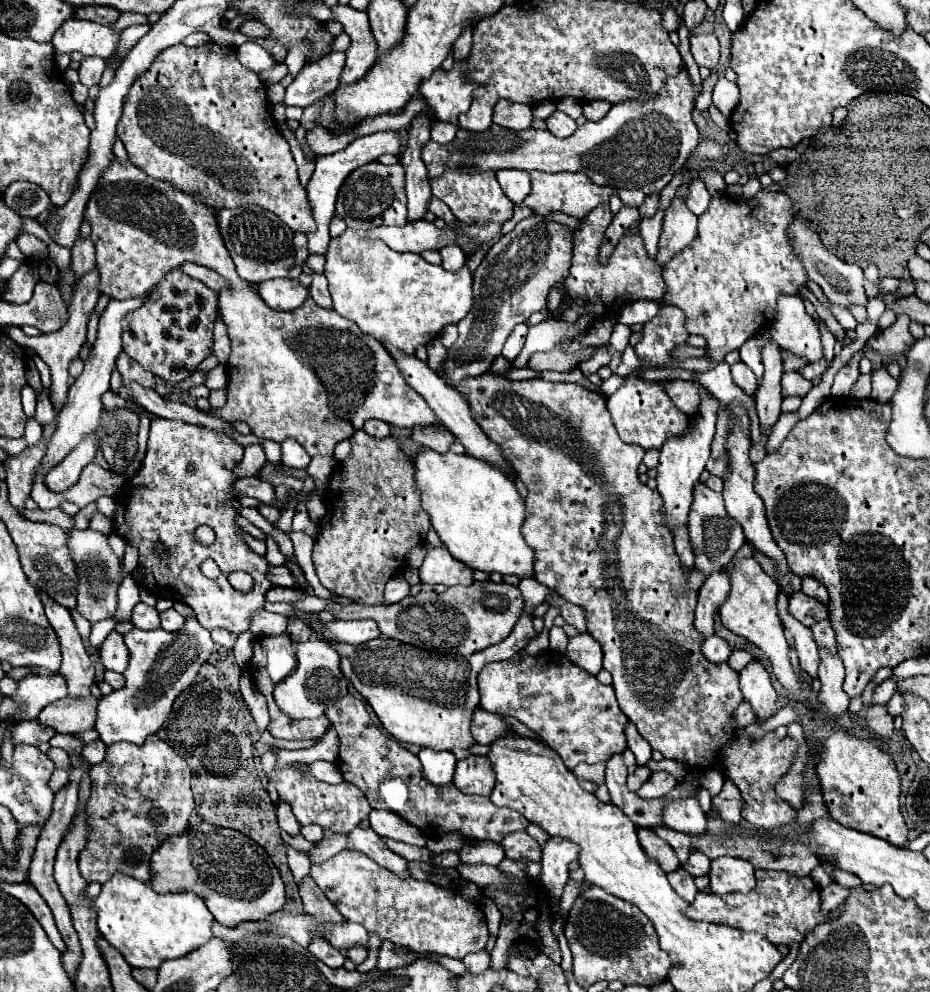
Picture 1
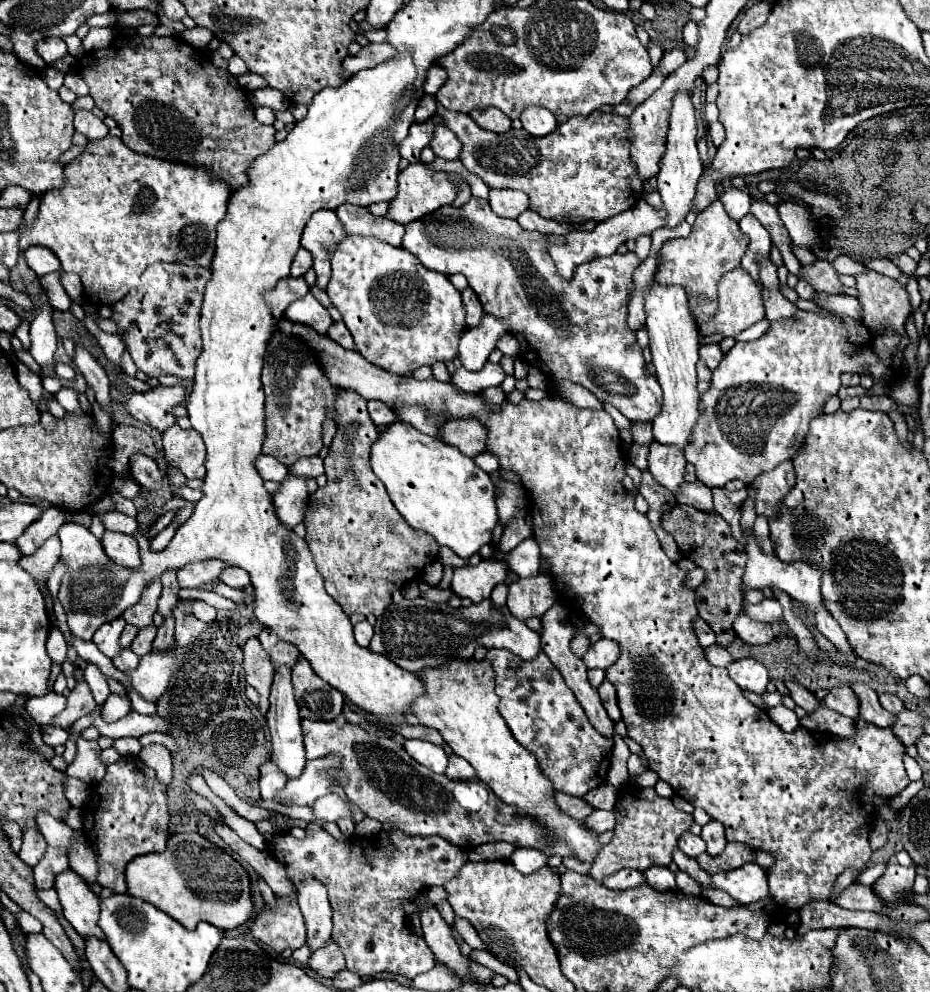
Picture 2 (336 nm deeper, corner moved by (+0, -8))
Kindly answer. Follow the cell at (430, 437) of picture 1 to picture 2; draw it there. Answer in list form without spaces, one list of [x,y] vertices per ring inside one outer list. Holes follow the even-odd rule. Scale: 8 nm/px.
[[[477,418],[451,420],[441,430],[441,440],[459,448],[465,456],[475,458],[485,452],[487,446],[487,426]]]

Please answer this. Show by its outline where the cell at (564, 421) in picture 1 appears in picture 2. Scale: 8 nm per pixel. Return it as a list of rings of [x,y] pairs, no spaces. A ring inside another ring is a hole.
[[[281,318],[277,322],[277,330],[281,330],[283,334],[293,334],[293,336],[299,336],[309,348],[311,352],[315,354],[317,362],[321,364],[325,376],[329,378],[331,384],[335,384],[337,388],[345,388],[345,390],[353,390],[357,394],[361,394],[365,400],[381,400],[385,404],[389,404],[391,408],[395,404],[423,404],[431,410],[431,414],[441,414],[443,410],[447,410],[451,414],[451,418],[469,418],[469,416],[475,416],[479,418],[481,422],[487,424],[489,428],[489,436],[487,436],[487,452],[493,452],[497,458],[499,458],[499,464],[501,468],[505,470],[511,470],[511,472],[517,472],[521,476],[521,484],[523,488],[531,494],[533,498],[533,504],[531,504],[531,518],[533,518],[533,538],[537,540],[539,548],[541,548],[541,556],[549,562],[549,570],[551,570],[551,576],[553,576],[553,582],[555,582],[555,588],[557,592],[567,598],[579,612],[583,612],[593,624],[599,626],[601,634],[605,638],[611,638],[615,640],[619,646],[621,646],[621,656],[619,660],[607,670],[607,680],[611,680],[617,688],[617,702],[619,702],[619,708],[621,708],[621,716],[623,716],[623,722],[627,724],[627,736],[633,738],[637,744],[641,744],[647,760],[649,760],[649,768],[653,772],[659,774],[661,780],[665,780],[673,790],[675,794],[683,796],[689,804],[693,804],[695,808],[703,808],[711,820],[717,820],[725,826],[725,838],[727,842],[741,842],[741,844],[747,844],[751,848],[757,848],[757,850],[763,850],[763,852],[769,852],[773,854],[775,858],[775,864],[769,868],[767,872],[767,878],[769,878],[769,892],[773,896],[773,900],[779,904],[779,906],[785,906],[785,908],[795,908],[799,910],[801,906],[805,906],[807,902],[813,902],[813,900],[827,900],[831,896],[831,890],[833,890],[833,884],[837,880],[837,876],[847,870],[847,868],[857,868],[857,870],[863,870],[869,860],[871,860],[871,848],[869,848],[869,842],[867,842],[867,836],[869,836],[869,830],[875,822],[875,816],[877,816],[877,810],[873,806],[873,796],[879,796],[879,798],[893,798],[897,794],[901,794],[907,784],[909,784],[909,778],[905,774],[905,768],[903,768],[903,756],[907,754],[907,748],[903,746],[903,742],[893,734],[891,728],[877,728],[875,724],[869,724],[861,718],[855,720],[855,736],[853,738],[833,738],[825,732],[809,732],[805,728],[797,728],[793,732],[783,732],[771,718],[769,714],[751,704],[745,696],[743,696],[743,690],[729,678],[727,674],[727,668],[717,668],[717,666],[711,666],[707,662],[707,658],[703,656],[703,648],[697,644],[697,636],[691,628],[691,622],[693,622],[693,616],[697,616],[697,608],[695,608],[695,590],[689,590],[683,586],[683,580],[687,576],[687,572],[683,572],[673,560],[669,560],[665,556],[665,552],[661,550],[659,546],[659,540],[647,520],[645,514],[639,514],[635,510],[635,504],[633,504],[633,494],[627,492],[621,484],[621,480],[625,478],[625,466],[627,466],[627,460],[625,460],[625,454],[621,452],[621,440],[619,440],[619,432],[613,424],[613,418],[605,412],[605,410],[581,410],[573,404],[567,404],[563,400],[557,400],[557,398],[543,398],[541,402],[529,402],[529,400],[523,400],[521,404],[511,404],[511,402],[503,402],[501,404],[501,412],[489,412],[483,398],[479,394],[467,394],[467,392],[457,392],[449,382],[439,382],[435,378],[431,380],[415,380],[415,378],[399,378],[399,376],[393,376],[391,372],[385,372],[383,368],[377,368],[375,364],[367,362],[359,352],[355,350],[345,350],[343,346],[339,346],[337,342],[333,342],[329,336],[319,336],[313,328],[305,326],[305,324],[295,324],[287,318]]]

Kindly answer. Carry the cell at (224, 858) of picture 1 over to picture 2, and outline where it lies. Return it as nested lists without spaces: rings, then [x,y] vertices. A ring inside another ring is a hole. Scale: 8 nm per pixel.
[[[173,834],[165,852],[133,858],[125,868],[127,892],[175,918],[193,930],[201,920],[219,930],[233,930],[245,924],[253,910],[249,876],[229,852],[217,848],[199,834]]]

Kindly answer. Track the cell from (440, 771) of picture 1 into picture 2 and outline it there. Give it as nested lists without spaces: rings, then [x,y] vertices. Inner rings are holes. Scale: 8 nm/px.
[[[405,740],[403,748],[407,750],[407,754],[415,762],[427,766],[429,770],[433,770],[437,774],[445,772],[445,768],[447,768],[447,754],[445,754],[445,750],[441,746],[429,744],[425,740]]]

